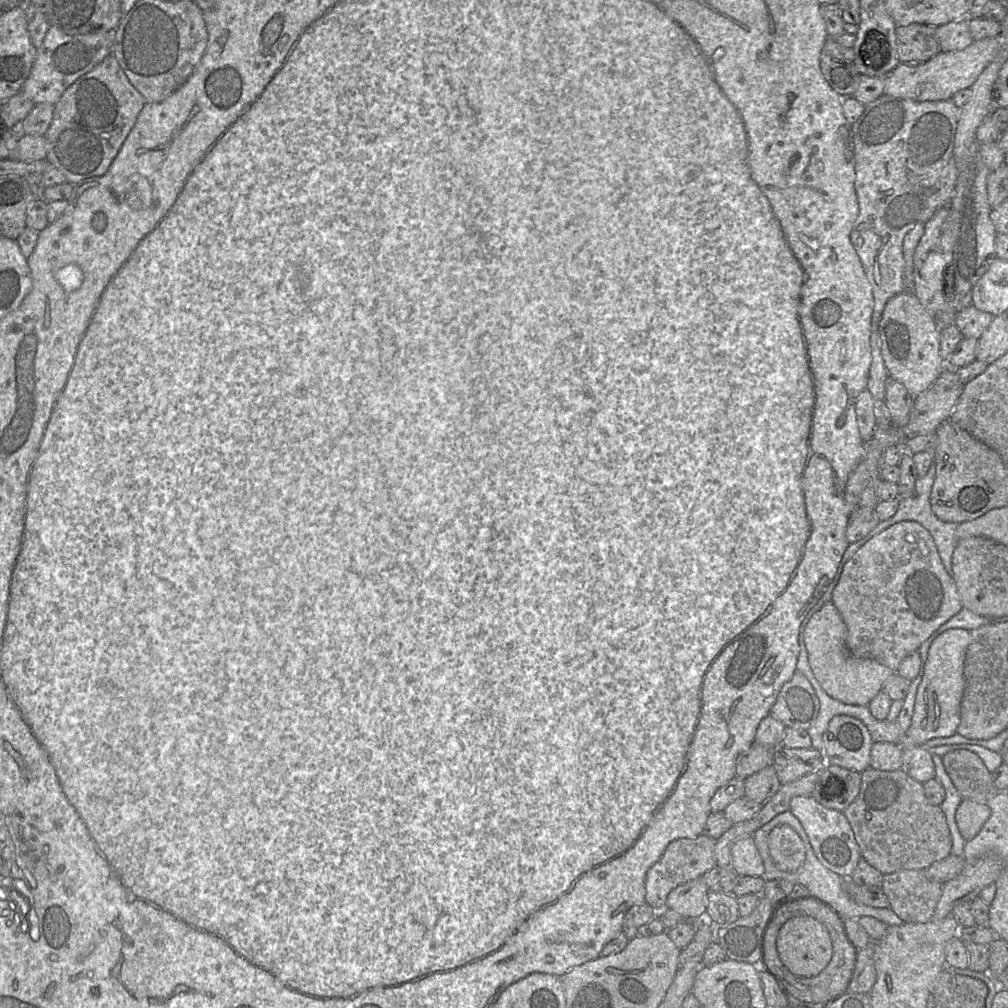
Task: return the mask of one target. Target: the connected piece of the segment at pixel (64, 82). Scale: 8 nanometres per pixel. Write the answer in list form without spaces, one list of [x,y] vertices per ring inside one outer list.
[[[50,25],[42,45],[37,49],[30,74],[23,83],[21,92],[35,104],[55,105],[70,85],[112,54],[112,33],[68,35]]]

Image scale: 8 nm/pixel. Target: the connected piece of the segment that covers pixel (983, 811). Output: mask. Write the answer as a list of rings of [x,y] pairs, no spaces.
[[[963,799],[955,816],[963,838],[966,841],[973,839],[980,832],[990,815],[991,809],[987,804]]]

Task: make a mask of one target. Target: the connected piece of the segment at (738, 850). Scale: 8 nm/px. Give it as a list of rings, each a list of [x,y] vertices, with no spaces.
[[[753,837],[737,841],[731,849],[732,869],[738,876],[763,877],[764,864]]]

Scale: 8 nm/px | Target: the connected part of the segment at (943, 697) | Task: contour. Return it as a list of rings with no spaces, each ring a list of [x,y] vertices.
[[[951,628],[931,643],[924,675],[918,687],[911,725],[901,739],[901,747],[924,746],[930,739],[950,737],[957,733],[964,693],[964,660],[970,642],[970,631]]]

